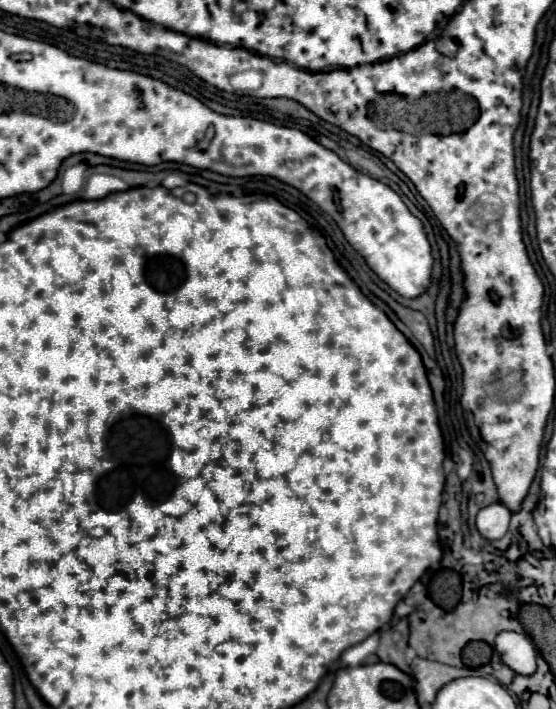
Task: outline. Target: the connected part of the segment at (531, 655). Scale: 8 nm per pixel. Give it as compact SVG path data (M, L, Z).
M500 632L496 638L496 650L502 662L516 674L530 676L536 672L536 648L528 636L516 632Z

